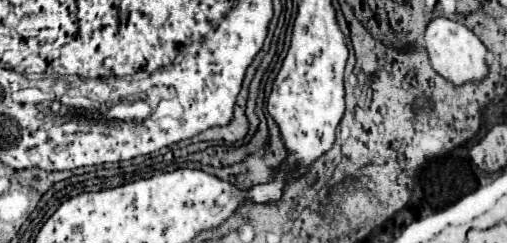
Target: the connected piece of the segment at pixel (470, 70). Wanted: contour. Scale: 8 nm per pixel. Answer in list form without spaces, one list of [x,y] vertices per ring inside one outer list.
[[[435,17],[427,23],[427,29],[423,33],[423,43],[429,53],[429,61],[433,69],[445,79],[449,79],[451,83],[461,85],[465,81],[481,81],[487,75],[487,65],[485,65],[487,49],[479,41],[479,37],[463,23],[457,23],[445,17]]]

